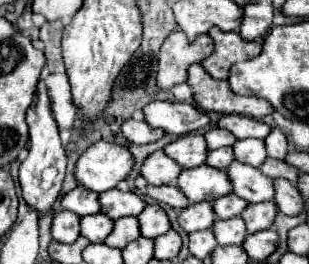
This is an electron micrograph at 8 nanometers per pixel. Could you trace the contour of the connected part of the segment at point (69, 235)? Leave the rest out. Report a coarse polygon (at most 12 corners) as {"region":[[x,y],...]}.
{"region":[[61,210],[53,216],[51,236],[57,242],[79,238],[81,216]]}

